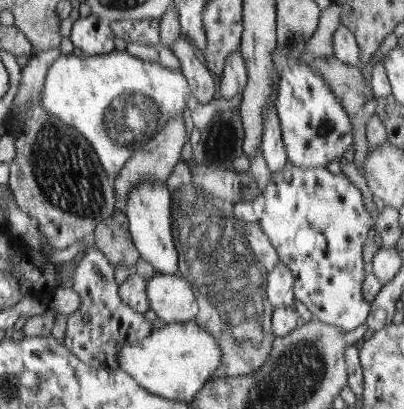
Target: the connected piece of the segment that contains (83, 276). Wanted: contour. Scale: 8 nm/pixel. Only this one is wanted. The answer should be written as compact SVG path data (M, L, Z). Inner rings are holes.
M93 237L86 238L87 245L82 249L86 255L82 259L78 260L75 272L72 276L70 288L82 297L82 305L80 309L75 313L72 313L67 317L68 328L66 329L66 335L63 345L66 349L69 349L71 353L77 355L88 366L93 366L95 369L104 370L118 370L118 363L116 363L116 354L118 350L126 344L126 342L138 342L144 337L147 337L152 333L152 323L145 321L142 315L134 312L130 306L122 302L119 293L119 285L114 280L114 267L108 261L108 258L95 246Z

